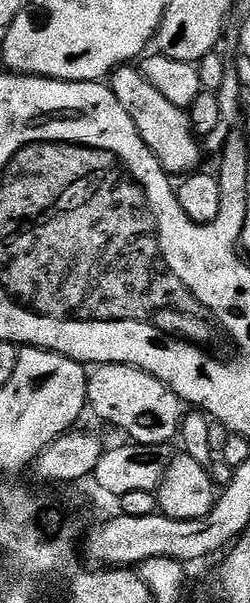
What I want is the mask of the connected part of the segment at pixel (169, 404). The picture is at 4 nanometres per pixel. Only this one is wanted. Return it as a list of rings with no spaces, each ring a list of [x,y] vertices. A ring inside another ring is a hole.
[[[98,365],[88,373],[87,408],[100,421],[113,425],[125,433],[125,438],[138,445],[168,445],[177,436],[182,420],[182,402],[167,385],[146,371],[136,369],[133,365]]]

